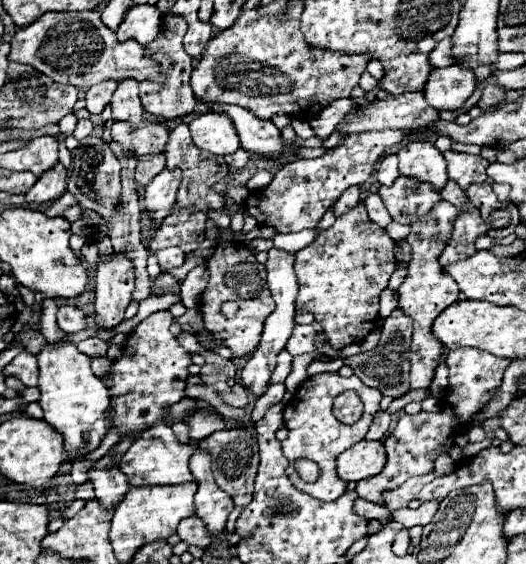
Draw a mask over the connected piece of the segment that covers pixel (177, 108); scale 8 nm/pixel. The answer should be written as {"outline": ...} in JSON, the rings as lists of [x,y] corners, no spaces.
{"outline":[[[163,17],[163,27],[161,27],[159,37],[145,47],[147,55],[161,63],[161,67],[167,75],[167,83],[157,85],[153,81],[143,81],[143,83],[139,83],[139,95],[141,95],[141,103],[143,103],[145,111],[155,115],[163,123],[193,113],[195,105],[197,105],[197,99],[195,99],[191,85],[189,85],[189,77],[193,71],[193,59],[183,51],[185,31],[187,31],[187,23],[183,21],[183,17]]]}

